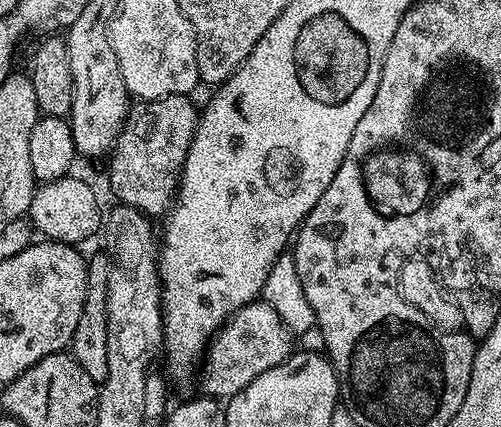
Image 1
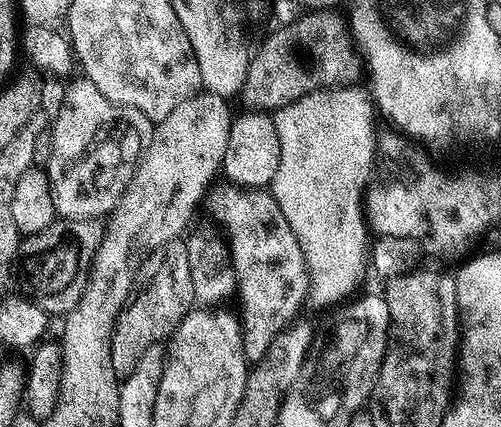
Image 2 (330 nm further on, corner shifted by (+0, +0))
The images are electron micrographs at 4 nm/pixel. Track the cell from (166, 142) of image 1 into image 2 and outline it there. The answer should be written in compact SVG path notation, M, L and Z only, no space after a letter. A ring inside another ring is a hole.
M235 186L223 187L220 189L217 187L211 193L210 201L212 200L213 212L222 220L220 224L226 231L226 239L232 251L238 296L244 299L244 312L242 311L244 353L249 365L255 366L270 350L270 342L274 342L278 333L301 315L300 307L303 306L304 300L306 304L310 296L308 267L302 254L302 246L294 230L290 230L290 222L286 222L286 214L282 214L271 191L243 190Z

